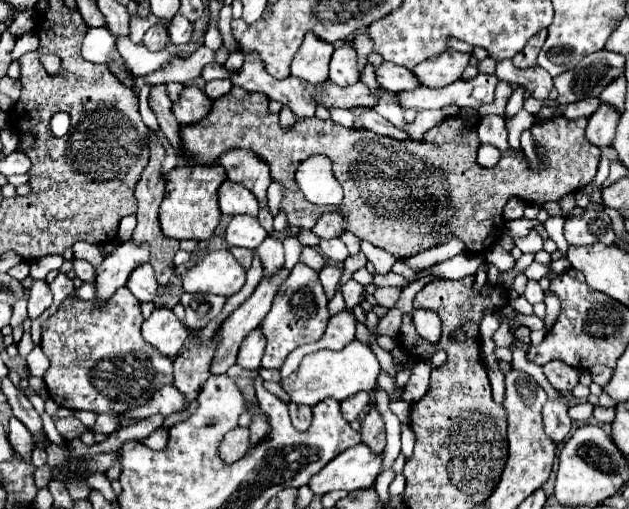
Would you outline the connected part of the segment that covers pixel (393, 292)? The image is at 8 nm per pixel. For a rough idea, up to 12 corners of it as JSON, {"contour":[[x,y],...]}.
{"contour":[[377,287],[373,297],[377,305],[391,309],[402,289]]}

